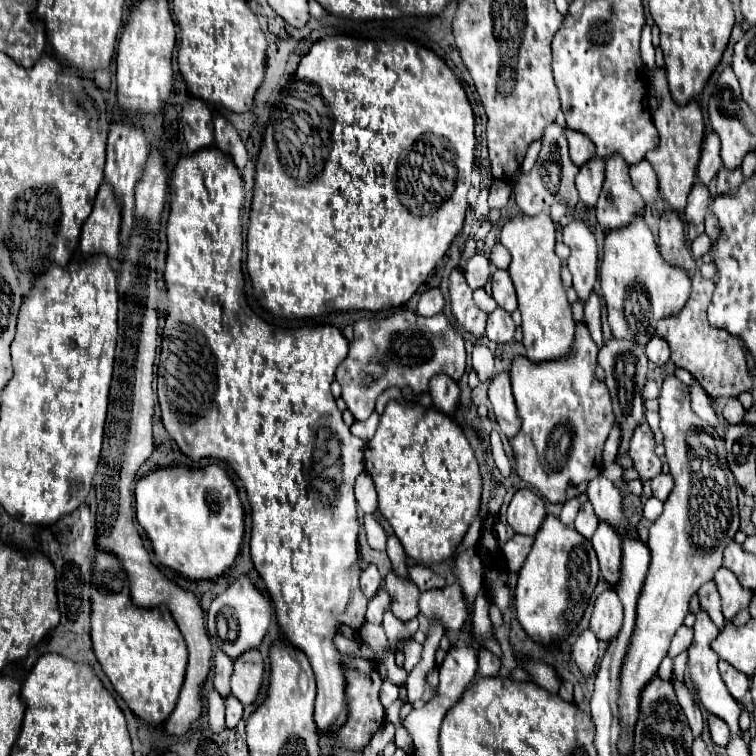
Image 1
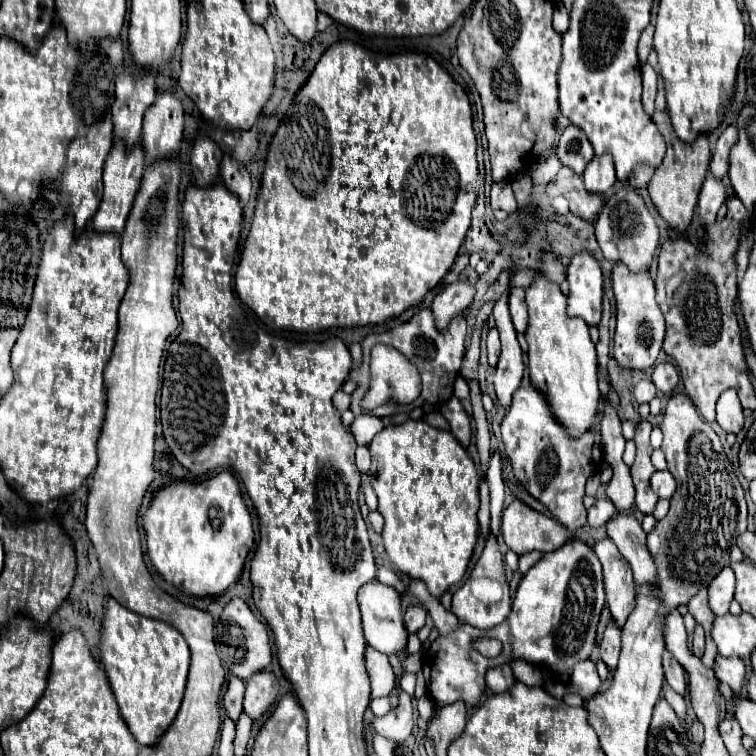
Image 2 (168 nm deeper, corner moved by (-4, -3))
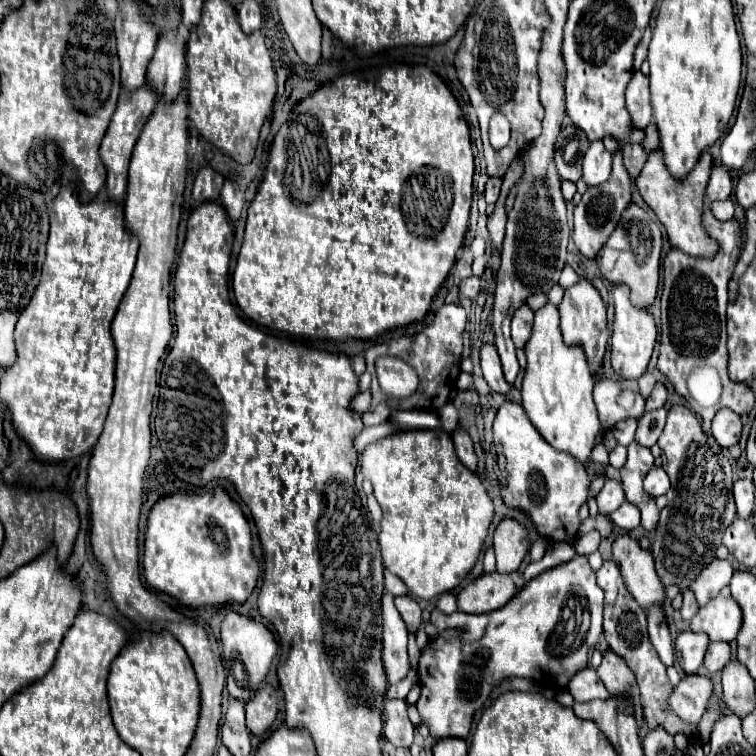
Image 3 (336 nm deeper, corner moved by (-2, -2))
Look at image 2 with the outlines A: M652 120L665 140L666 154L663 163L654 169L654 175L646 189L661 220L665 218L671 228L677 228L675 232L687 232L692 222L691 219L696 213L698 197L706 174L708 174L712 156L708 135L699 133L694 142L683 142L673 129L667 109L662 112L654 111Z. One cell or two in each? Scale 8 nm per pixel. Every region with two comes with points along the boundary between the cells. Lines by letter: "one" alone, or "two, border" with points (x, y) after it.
A: one

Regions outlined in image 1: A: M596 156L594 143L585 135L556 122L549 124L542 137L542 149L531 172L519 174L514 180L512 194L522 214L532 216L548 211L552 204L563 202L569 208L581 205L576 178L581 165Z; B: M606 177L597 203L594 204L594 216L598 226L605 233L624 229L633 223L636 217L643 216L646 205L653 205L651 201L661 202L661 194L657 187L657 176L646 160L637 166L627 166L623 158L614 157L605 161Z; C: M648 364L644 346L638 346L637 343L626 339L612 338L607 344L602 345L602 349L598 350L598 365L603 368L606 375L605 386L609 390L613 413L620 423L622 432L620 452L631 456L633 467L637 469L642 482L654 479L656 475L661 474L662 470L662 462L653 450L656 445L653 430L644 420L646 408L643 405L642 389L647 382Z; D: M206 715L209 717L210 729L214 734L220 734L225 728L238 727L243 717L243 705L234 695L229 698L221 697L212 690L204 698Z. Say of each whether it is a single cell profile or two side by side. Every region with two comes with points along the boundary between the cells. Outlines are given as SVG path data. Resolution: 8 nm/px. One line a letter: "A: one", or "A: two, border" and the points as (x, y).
A: two, border (566, 128), (564, 136), (568, 147), (568, 156), (579, 168)
B: two, border (630, 166), (628, 169), (630, 183), (646, 204)
C: two, border (643, 419), (630, 436), (627, 452)
D: two, border (224, 698), (225, 713), (226, 727)

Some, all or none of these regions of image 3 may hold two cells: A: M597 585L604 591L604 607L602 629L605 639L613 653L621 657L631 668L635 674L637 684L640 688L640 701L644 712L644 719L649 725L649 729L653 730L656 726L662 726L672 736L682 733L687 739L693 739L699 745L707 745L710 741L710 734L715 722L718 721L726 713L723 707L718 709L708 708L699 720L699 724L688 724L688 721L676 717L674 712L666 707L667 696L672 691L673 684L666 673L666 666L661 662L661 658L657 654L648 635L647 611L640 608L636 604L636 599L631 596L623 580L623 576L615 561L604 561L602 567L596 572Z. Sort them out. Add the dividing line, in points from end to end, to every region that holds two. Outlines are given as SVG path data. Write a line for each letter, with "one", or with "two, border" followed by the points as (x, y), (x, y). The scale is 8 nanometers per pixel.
A: one

